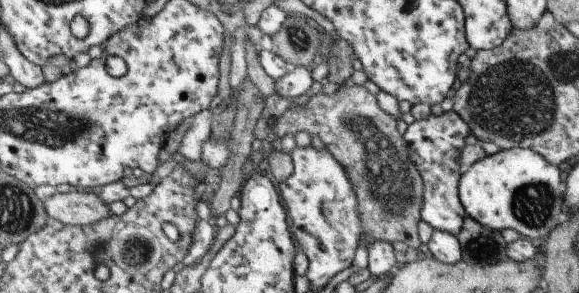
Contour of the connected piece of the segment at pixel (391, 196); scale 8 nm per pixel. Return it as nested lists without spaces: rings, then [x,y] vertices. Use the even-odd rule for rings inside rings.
[[[348,82],[331,95],[320,92],[295,109],[289,107],[274,120],[277,137],[295,136],[298,131],[319,135],[325,148],[346,168],[360,202],[363,239],[369,239],[368,246],[375,241],[403,242],[419,250],[424,244],[419,231],[426,190],[423,176],[411,161],[404,134],[397,129],[398,118],[383,111],[375,94]]]

